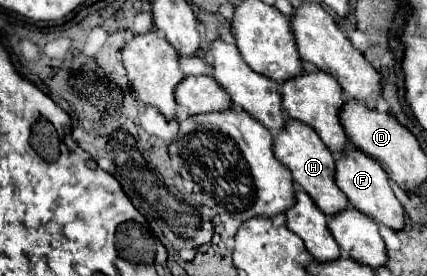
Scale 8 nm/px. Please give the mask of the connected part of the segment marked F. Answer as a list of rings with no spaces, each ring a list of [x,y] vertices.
[[[348,148],[344,154],[338,156],[338,162],[336,162],[336,184],[348,196],[350,204],[356,210],[360,210],[362,214],[370,216],[378,224],[384,224],[384,226],[392,228],[394,232],[398,232],[398,230],[402,230],[406,226],[404,210],[402,210],[398,198],[394,196],[394,190],[390,188],[386,172],[382,170],[382,166],[378,162],[374,162],[370,156],[362,154],[362,150]]]

